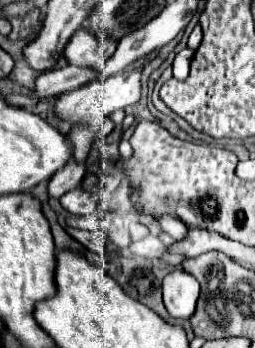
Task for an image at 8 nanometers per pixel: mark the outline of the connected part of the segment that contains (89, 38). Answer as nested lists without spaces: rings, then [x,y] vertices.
[[[79,29],[65,47],[63,57],[69,65],[77,67],[93,67],[95,71],[103,71],[103,63],[115,53],[117,43],[99,41],[91,31]]]

